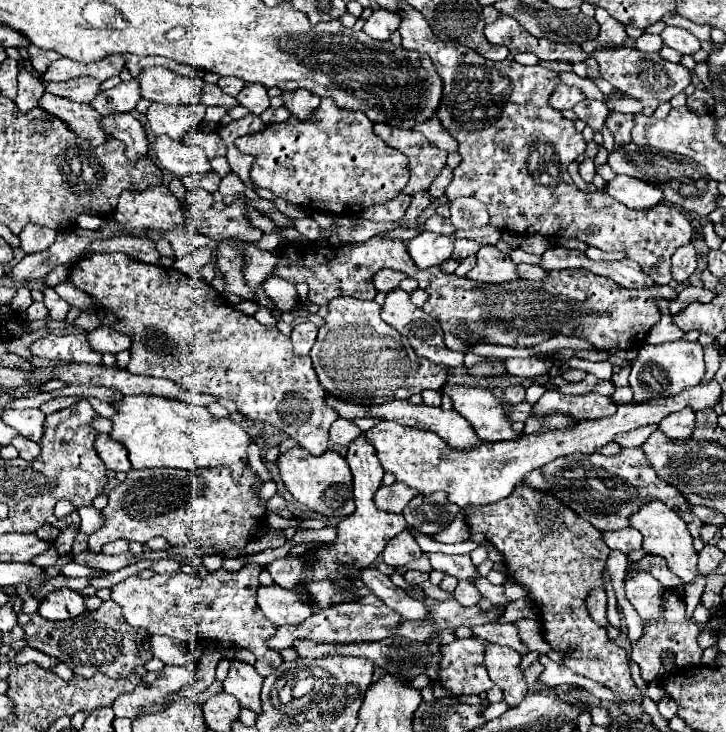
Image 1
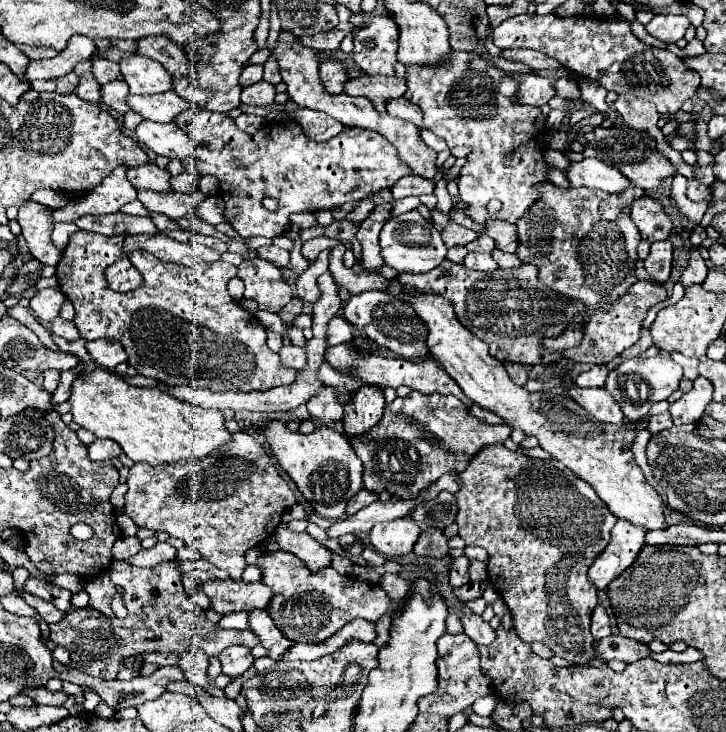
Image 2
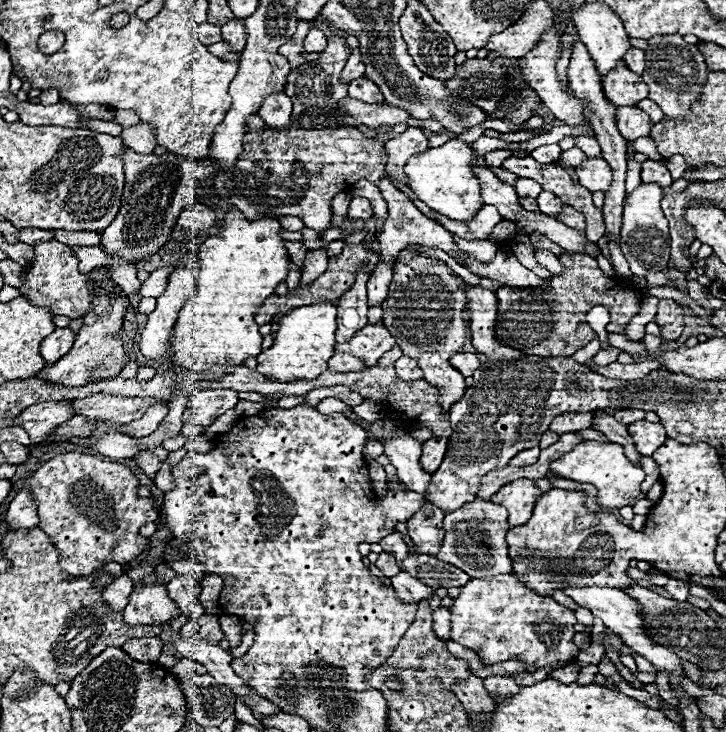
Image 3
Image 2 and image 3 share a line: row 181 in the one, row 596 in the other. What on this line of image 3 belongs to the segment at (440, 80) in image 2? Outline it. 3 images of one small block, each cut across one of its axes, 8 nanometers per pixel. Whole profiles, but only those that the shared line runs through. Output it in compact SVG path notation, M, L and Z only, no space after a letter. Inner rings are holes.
M510 574L470 580L460 596L454 600L450 638L474 650L484 666L492 666L510 658L524 660L536 668L554 666L556 662L570 662L578 656L572 642L576 616L574 610L560 606L548 596L538 596ZM550 624L550 626L538 626Z

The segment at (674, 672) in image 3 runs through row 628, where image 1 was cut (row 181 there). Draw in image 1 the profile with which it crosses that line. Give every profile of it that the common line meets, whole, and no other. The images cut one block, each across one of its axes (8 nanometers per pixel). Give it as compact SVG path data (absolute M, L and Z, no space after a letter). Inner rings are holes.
M616 176L612 182L608 182L606 192L634 210L654 208L664 198L660 188L632 176Z

